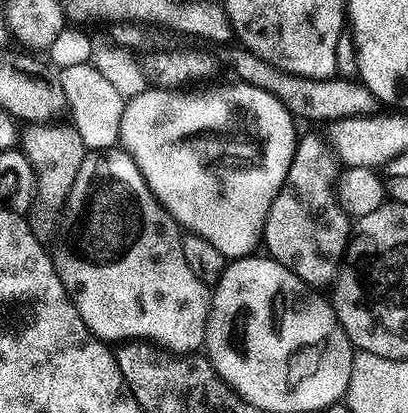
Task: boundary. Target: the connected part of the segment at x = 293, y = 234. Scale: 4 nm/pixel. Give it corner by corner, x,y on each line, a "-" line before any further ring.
300,135
293,154
291,175
288,176
286,184
277,194
269,210
261,237
266,255
270,256
272,260
281,262
290,272
297,274
297,278
301,278
316,290
322,289
322,284
327,286
334,281
339,263
343,260
343,252
347,249
347,242
351,239
353,231
352,221
335,199
333,189
336,183
337,161
331,155
326,141
320,135
319,137

